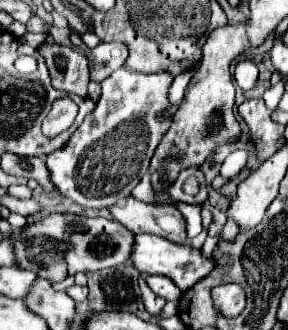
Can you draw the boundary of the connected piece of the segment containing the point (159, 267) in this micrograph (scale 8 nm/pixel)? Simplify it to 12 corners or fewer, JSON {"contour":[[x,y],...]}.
{"contour":[[137,234],[131,256],[145,274],[181,290],[211,274],[213,256],[189,244]]}

